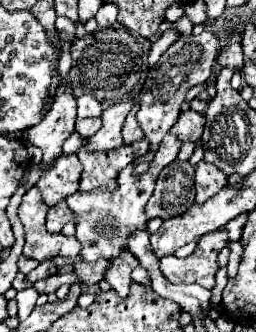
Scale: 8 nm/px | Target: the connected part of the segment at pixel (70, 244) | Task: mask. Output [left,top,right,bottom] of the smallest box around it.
[19,187,79,261]

